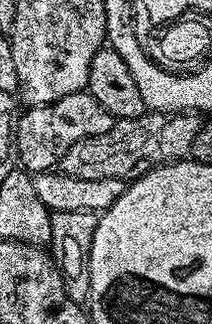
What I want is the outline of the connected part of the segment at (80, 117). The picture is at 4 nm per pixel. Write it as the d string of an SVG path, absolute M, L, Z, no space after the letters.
M87 90L62 97L41 107L28 107L18 121L16 158L19 166L29 173L48 173L59 164L70 145L86 137L98 137L112 128L114 120Z

